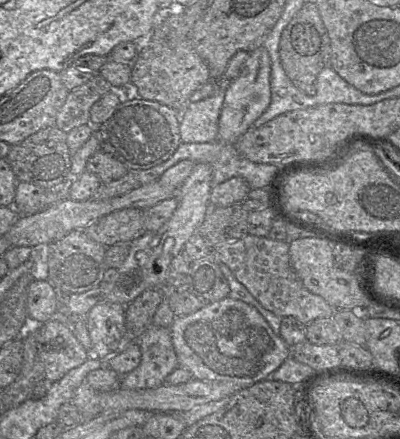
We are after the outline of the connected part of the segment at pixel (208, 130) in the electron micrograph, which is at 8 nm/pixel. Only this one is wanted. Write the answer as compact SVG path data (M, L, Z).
M224 88L211 97L190 102L181 112L180 137L183 143L208 143L218 138L218 121L224 102Z

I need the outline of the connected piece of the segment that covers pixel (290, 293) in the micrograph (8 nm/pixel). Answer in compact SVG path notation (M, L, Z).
M251 234L213 247L213 257L225 264L235 278L267 310L279 317L294 317L305 325L317 318L333 317L335 309L321 296L310 292L290 266L289 243Z

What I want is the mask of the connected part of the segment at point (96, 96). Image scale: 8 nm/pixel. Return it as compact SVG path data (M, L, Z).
M99 73L84 84L69 91L66 101L56 116L55 126L69 132L81 125L89 124L90 109L112 86Z

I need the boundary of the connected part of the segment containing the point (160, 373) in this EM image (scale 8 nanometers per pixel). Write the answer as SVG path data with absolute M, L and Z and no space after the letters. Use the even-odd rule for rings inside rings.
M150 325L138 339L141 349L141 362L137 368L121 377L120 388L151 389L165 383L167 376L178 365L176 352L173 347L170 327Z

